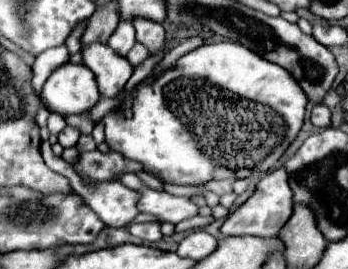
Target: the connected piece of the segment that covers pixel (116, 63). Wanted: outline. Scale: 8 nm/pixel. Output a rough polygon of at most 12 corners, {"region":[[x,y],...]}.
{"region":[[102,43],[86,47],[84,65],[100,95],[118,97],[134,71]]}

